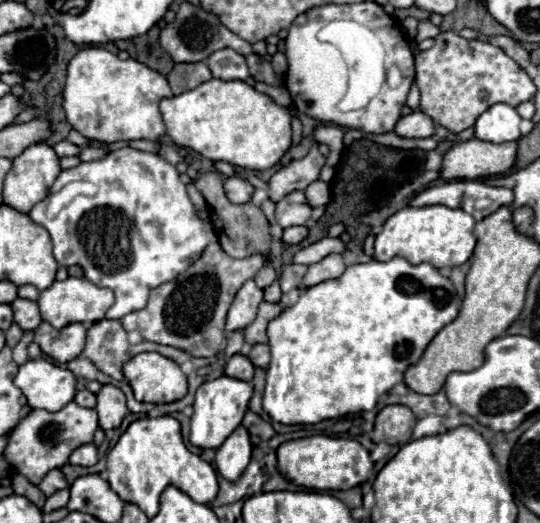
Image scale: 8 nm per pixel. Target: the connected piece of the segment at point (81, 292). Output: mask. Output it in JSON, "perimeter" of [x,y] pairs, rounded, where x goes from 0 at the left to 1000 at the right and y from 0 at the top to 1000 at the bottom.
{"perimeter":[[[126,528],[119,539],[100,539],[93,551],[74,558],[70,570],[70,585],[74,585],[74,600],[78,612],[89,616],[93,623],[119,627],[122,620],[170,620],[193,608],[196,593],[207,585],[211,577],[211,562],[204,558],[204,551],[181,551],[178,543],[163,539],[159,532],[133,532]]]}

